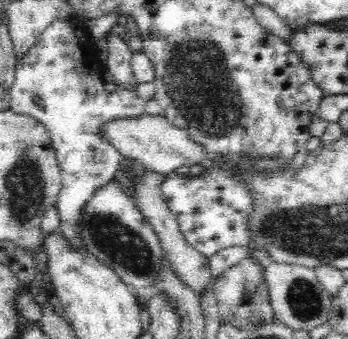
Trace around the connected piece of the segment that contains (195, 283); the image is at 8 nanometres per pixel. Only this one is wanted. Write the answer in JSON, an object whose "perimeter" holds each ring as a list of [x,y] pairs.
{"perimeter":[[[148,170],[143,175],[142,182],[139,183],[139,189],[135,191],[134,202],[156,232],[159,244],[163,248],[164,259],[170,264],[170,270],[176,274],[177,279],[180,280],[182,285],[192,289],[192,293],[196,294],[199,300],[202,301],[205,291],[210,290],[212,285],[208,257],[195,247],[192,247],[180,231],[176,216],[169,210],[162,195],[161,183],[164,180],[164,176],[163,174]]]}

